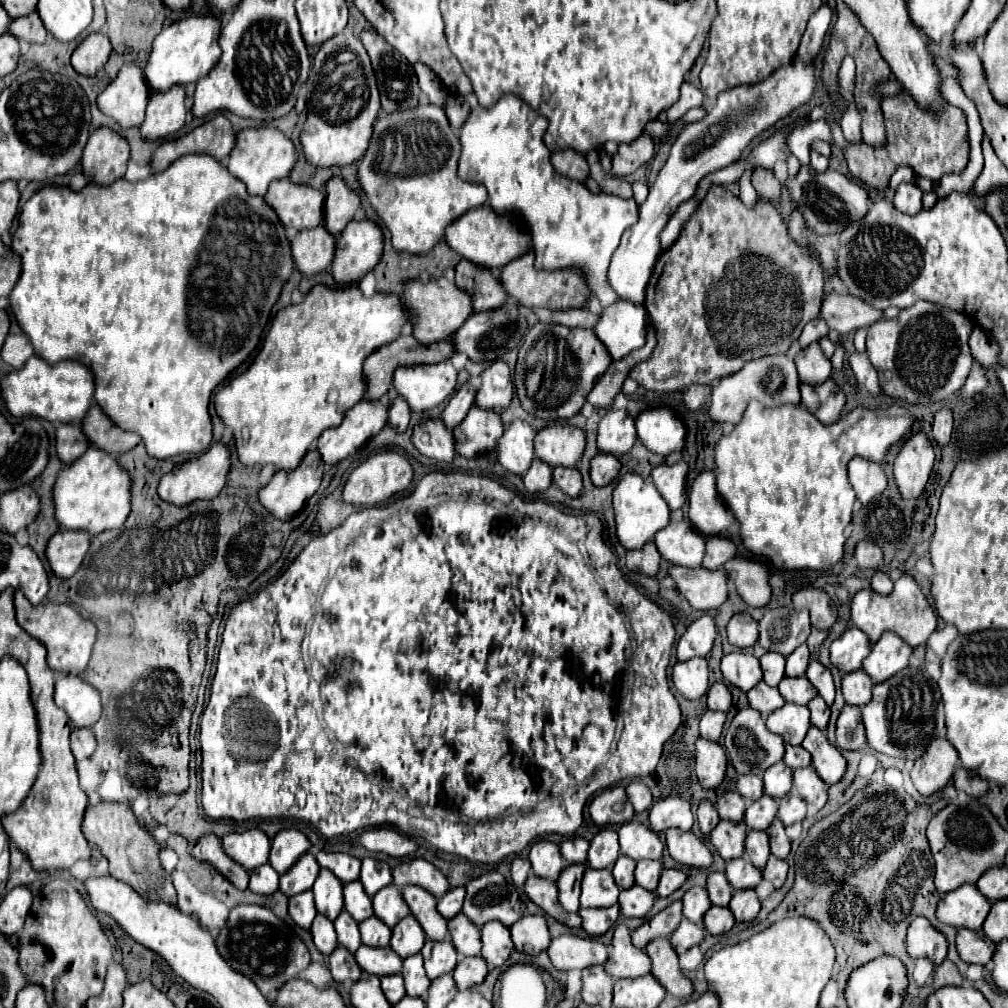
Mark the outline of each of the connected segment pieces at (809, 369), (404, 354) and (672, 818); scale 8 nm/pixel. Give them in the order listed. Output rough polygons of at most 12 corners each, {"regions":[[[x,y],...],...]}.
{"regions":[[[818,343],[796,355],[802,383],[824,383],[832,363]],[[398,337],[364,363],[366,399],[380,399],[400,365],[440,363],[452,339],[418,343]],[[666,797],[652,805],[650,827],[690,831],[694,815],[682,797]]]}

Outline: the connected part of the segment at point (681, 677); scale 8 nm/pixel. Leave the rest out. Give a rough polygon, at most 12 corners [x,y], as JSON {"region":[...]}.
{"region":[[708,661],[676,663],[672,683],[686,699],[708,691]]}

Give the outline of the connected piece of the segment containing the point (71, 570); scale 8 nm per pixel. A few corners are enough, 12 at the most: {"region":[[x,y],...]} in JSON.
{"region":[[60,529],[48,541],[52,571],[64,579],[90,549],[88,531]]}

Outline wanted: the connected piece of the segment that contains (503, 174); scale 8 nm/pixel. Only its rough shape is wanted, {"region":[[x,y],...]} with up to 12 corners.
{"region":[[472,109],[458,175],[524,217],[536,269],[584,269],[602,307],[634,199],[556,173],[548,119]]}

